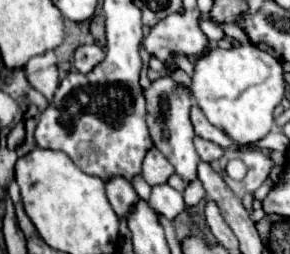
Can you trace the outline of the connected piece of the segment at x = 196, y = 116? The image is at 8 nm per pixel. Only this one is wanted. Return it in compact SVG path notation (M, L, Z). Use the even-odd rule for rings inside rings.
M193 106L193 108L191 108L191 124L193 124L197 136L215 142L215 144L219 144L221 148L235 148L233 142L229 140L229 136L225 136L225 132L221 132L219 128L215 128L215 126L205 118L205 114L201 112L199 106Z

